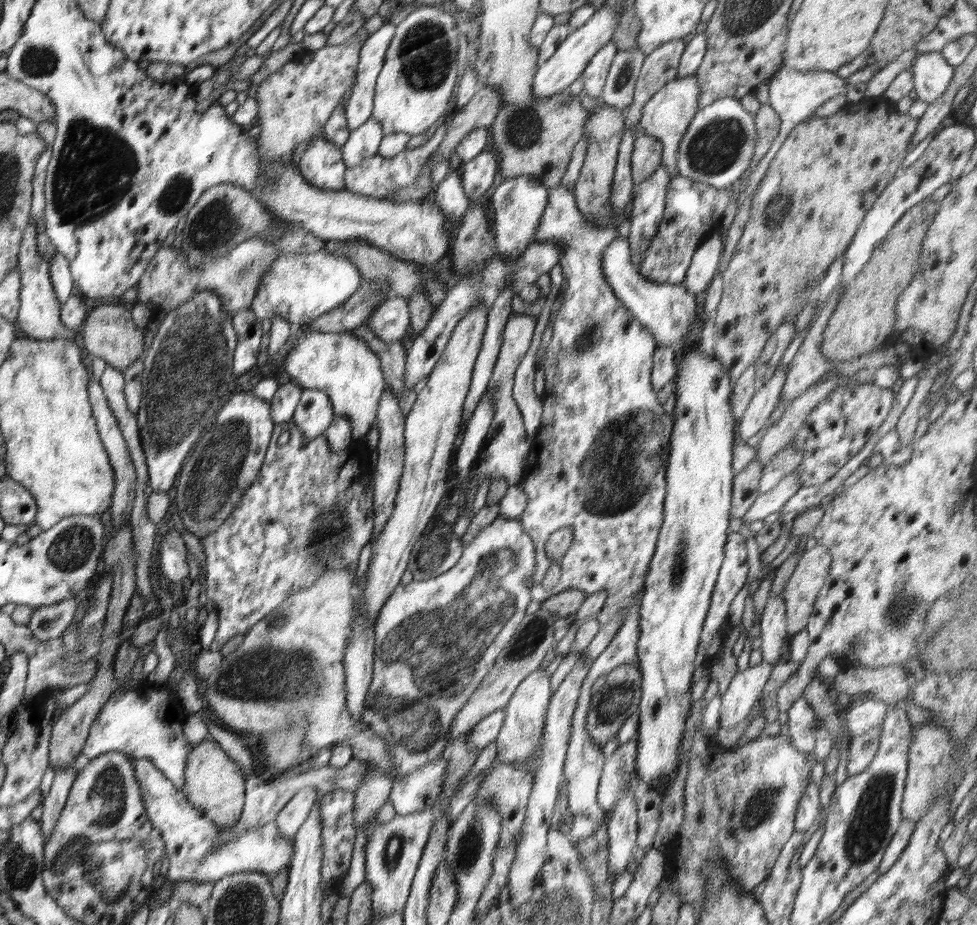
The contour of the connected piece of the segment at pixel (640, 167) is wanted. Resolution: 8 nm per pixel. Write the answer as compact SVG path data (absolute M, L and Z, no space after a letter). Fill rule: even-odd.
M638 134L631 156L631 176L633 185L640 185L660 167L662 143L650 136Z

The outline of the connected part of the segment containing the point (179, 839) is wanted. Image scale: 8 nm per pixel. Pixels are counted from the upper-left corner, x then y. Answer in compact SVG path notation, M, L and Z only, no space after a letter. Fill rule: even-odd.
M146 757L133 758L133 765L136 768L137 783L140 784L141 791L144 793L145 807L148 809L149 821L154 828L158 828L163 844L164 853L168 853L170 868L165 875L165 879L170 881L198 880L201 883L206 881L217 881L224 876L228 876L234 872L265 872L269 877L273 878L282 869L289 867L293 855L293 839L282 836L277 829L275 821L270 821L261 827L256 826L245 830L242 834L235 834L231 840L227 842L219 842L220 837L225 837L233 833L233 826L225 826L215 824L203 817L202 812L193 807L188 802L187 796L183 790L178 790L171 780L165 777L165 774L158 770L158 767Z

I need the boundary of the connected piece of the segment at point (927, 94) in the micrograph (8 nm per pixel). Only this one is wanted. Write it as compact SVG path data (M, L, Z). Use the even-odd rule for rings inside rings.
M941 51L919 53L909 68L918 101L936 102L949 87L954 69L955 66L946 62Z

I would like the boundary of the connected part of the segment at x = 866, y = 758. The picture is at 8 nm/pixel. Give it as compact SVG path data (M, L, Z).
M876 726L865 734L852 738L848 748L847 772L849 776L866 770L879 747L882 726Z

